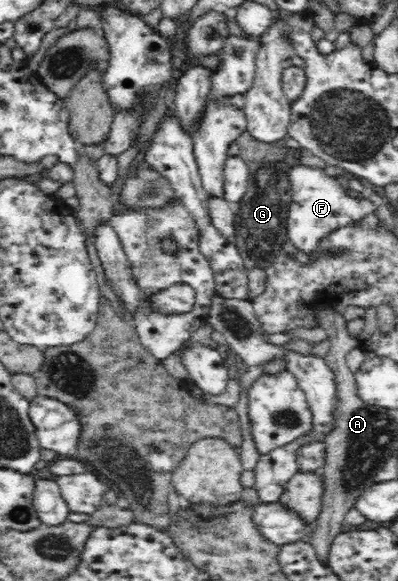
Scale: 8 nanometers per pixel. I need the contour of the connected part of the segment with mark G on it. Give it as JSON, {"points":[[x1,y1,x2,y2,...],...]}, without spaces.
{"points":[[247,130,236,138,236,143,240,147,243,161,249,168,249,188,241,199,241,209,236,215,234,245,239,249,247,268,268,267,274,257,283,252,282,246,288,238,287,216,293,193,290,183,291,168,295,166,325,168,327,164,321,158,313,156,305,147,285,148,285,146,275,146,275,144,280,144,275,141,265,144,253,138]]}

